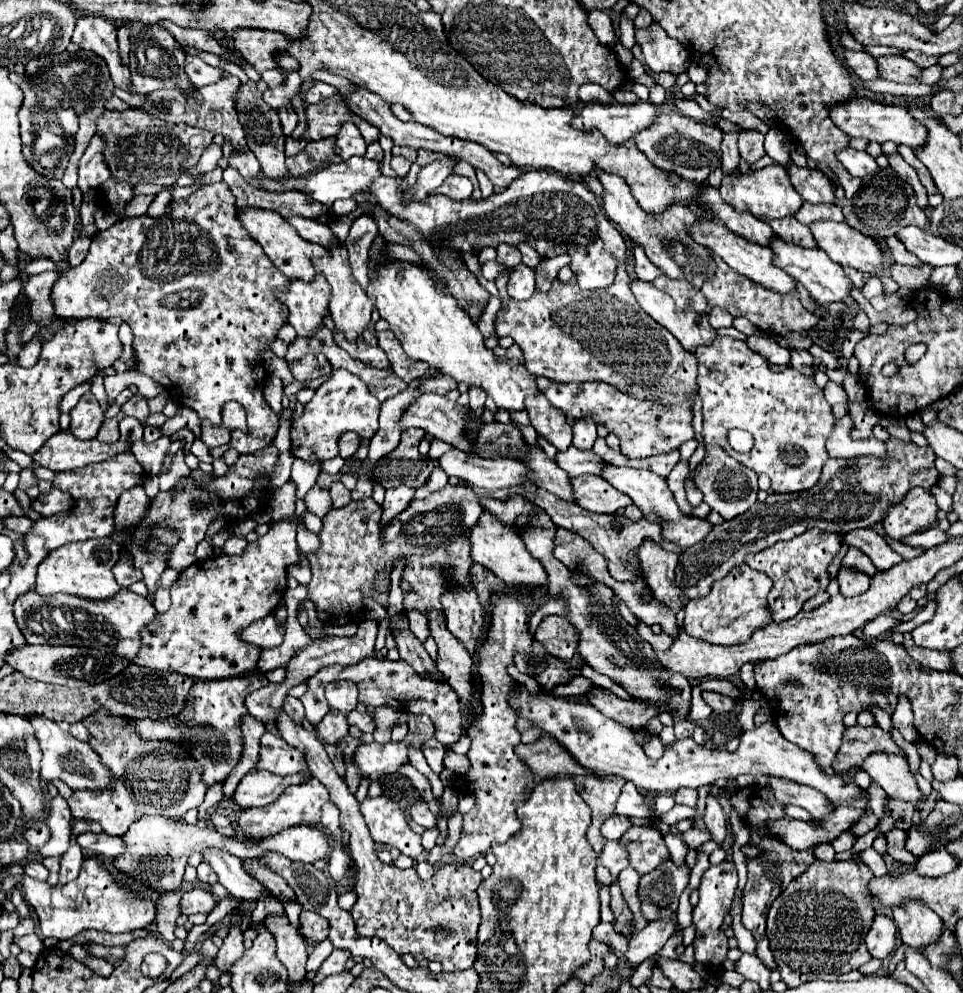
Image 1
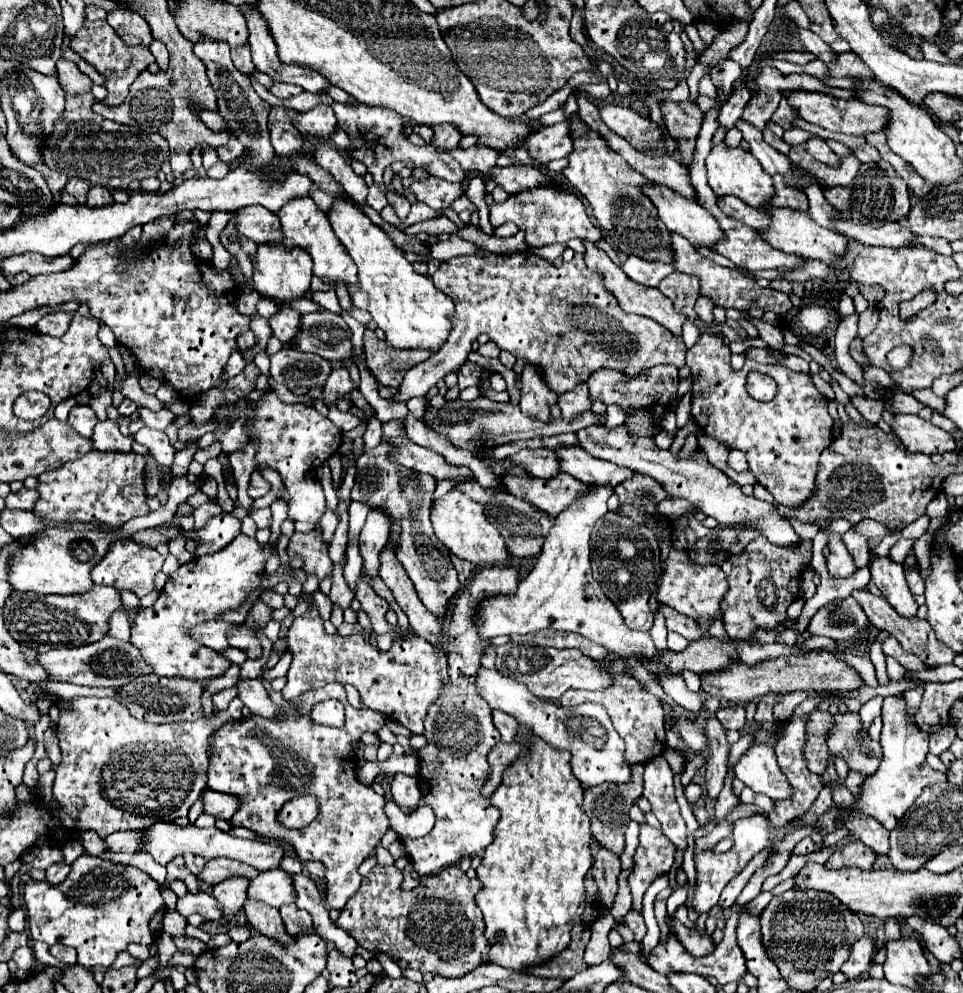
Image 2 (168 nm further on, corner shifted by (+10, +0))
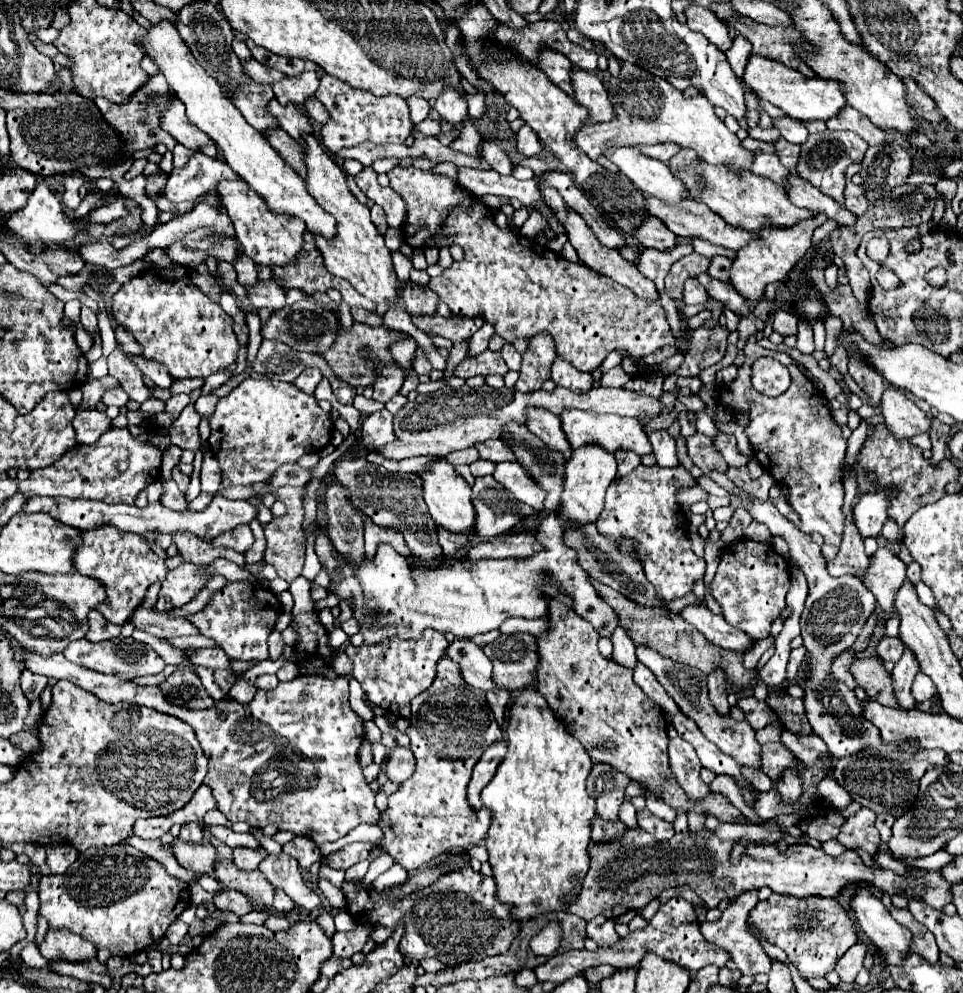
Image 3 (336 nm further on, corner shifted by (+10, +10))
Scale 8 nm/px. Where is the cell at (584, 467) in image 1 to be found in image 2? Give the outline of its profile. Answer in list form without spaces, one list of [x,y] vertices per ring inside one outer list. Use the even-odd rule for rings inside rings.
[[[524,448],[518,454],[508,456],[508,460],[512,460],[512,464],[522,464],[526,472],[536,478],[550,478],[558,474],[558,456],[550,448]]]

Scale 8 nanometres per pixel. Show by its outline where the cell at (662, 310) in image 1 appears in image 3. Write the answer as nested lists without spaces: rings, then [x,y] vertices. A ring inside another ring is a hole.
[[[540,182],[540,192],[542,192],[542,198],[546,200],[546,204],[550,206],[550,210],[554,212],[554,218],[558,218],[558,222],[562,222],[570,244],[574,246],[574,250],[578,252],[580,260],[582,260],[586,266],[590,266],[592,270],[596,270],[596,272],[600,272],[600,274],[612,278],[612,280],[618,282],[618,284],[630,288],[636,296],[640,296],[640,298],[644,298],[644,300],[658,300],[658,292],[656,292],[654,282],[650,282],[646,276],[642,276],[640,270],[638,270],[632,262],[628,262],[618,250],[612,250],[612,248],[602,246],[602,244],[594,238],[594,232],[590,232],[590,228],[588,228],[588,224],[584,222],[584,218],[582,218],[578,212],[570,210],[570,206],[566,206],[566,202],[564,202],[564,198],[558,194],[558,190],[552,190],[550,186],[546,186],[544,182]]]

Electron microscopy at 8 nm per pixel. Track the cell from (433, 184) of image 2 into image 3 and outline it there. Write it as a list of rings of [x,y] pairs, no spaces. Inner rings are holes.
[[[396,166],[388,172],[388,178],[390,188],[398,192],[406,202],[406,220],[402,226],[404,238],[414,238],[418,232],[426,230],[430,232],[430,236],[428,240],[424,240],[424,248],[434,248],[434,240],[452,240],[464,250],[462,260],[454,262],[448,270],[444,270],[442,276],[430,278],[428,284],[428,288],[434,290],[452,312],[486,318],[486,322],[492,322],[496,326],[496,334],[502,336],[506,342],[514,342],[520,338],[528,340],[534,334],[548,330],[556,342],[558,356],[582,372],[590,372],[600,366],[606,354],[610,354],[612,350],[626,350],[634,358],[644,358],[666,344],[674,344],[666,314],[658,302],[646,302],[644,298],[634,296],[632,290],[616,284],[614,280],[606,276],[598,278],[584,264],[572,264],[560,254],[554,254],[546,246],[522,234],[498,228],[490,208],[458,182],[436,172],[416,170],[414,166]]]

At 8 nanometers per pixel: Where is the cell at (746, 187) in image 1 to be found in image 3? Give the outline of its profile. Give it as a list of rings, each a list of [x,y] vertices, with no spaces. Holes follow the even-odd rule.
[[[620,62],[620,74],[608,80],[608,98],[614,106],[614,118],[604,124],[582,126],[574,132],[574,144],[590,160],[598,160],[604,146],[640,146],[640,144],[664,144],[672,142],[682,148],[692,148],[708,164],[732,164],[734,168],[750,168],[752,152],[740,146],[736,134],[732,134],[724,122],[714,114],[714,106],[706,96],[684,98],[670,82],[660,76],[648,74],[642,66]]]

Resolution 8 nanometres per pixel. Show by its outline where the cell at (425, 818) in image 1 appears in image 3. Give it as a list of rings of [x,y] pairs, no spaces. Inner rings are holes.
[[[396,746],[388,752],[388,760],[386,760],[386,774],[392,782],[402,784],[404,780],[408,780],[414,772],[414,754],[410,748],[404,746]]]

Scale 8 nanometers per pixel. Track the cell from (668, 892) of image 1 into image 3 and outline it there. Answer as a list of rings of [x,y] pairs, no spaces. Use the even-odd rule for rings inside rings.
[[[750,890],[750,892],[744,892],[742,896],[738,896],[726,910],[724,914],[714,920],[714,922],[702,922],[700,924],[700,930],[704,934],[704,938],[724,950],[730,952],[730,958],[736,962],[736,966],[742,970],[742,974],[768,974],[770,972],[770,966],[772,966],[772,958],[764,952],[764,948],[760,946],[760,942],[748,932],[746,928],[746,918],[748,918],[748,912],[756,906],[758,898],[756,898],[756,890]]]

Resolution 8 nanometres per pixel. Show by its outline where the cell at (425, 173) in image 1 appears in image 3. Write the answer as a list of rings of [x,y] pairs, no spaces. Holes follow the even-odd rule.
[[[444,86],[442,94],[434,104],[434,110],[438,110],[438,114],[454,126],[462,126],[468,116],[466,100],[460,96],[460,90],[454,90],[452,86]]]

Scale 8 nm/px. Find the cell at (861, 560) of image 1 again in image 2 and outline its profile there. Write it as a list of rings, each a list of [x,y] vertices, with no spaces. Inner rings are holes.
[[[848,530],[848,532],[842,536],[842,542],[846,544],[848,552],[852,554],[856,568],[864,568],[864,566],[870,562],[868,542],[866,542],[864,536],[858,536],[854,530]]]

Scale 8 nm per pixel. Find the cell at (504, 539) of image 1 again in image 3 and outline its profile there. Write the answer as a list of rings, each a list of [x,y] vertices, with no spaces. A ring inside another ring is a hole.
[[[434,458],[428,470],[416,472],[422,478],[422,490],[424,490],[424,502],[428,506],[428,514],[434,518],[434,522],[450,532],[458,534],[470,534],[474,524],[474,508],[470,502],[472,488],[468,482],[454,470],[454,466],[446,458]]]

